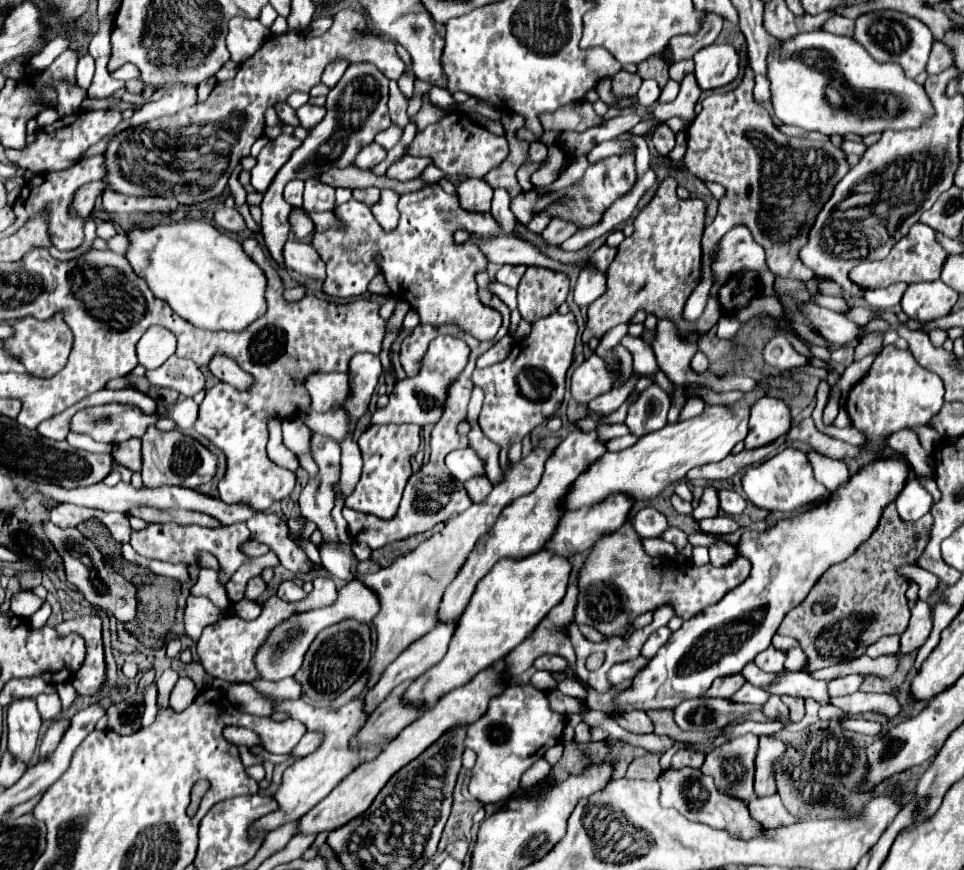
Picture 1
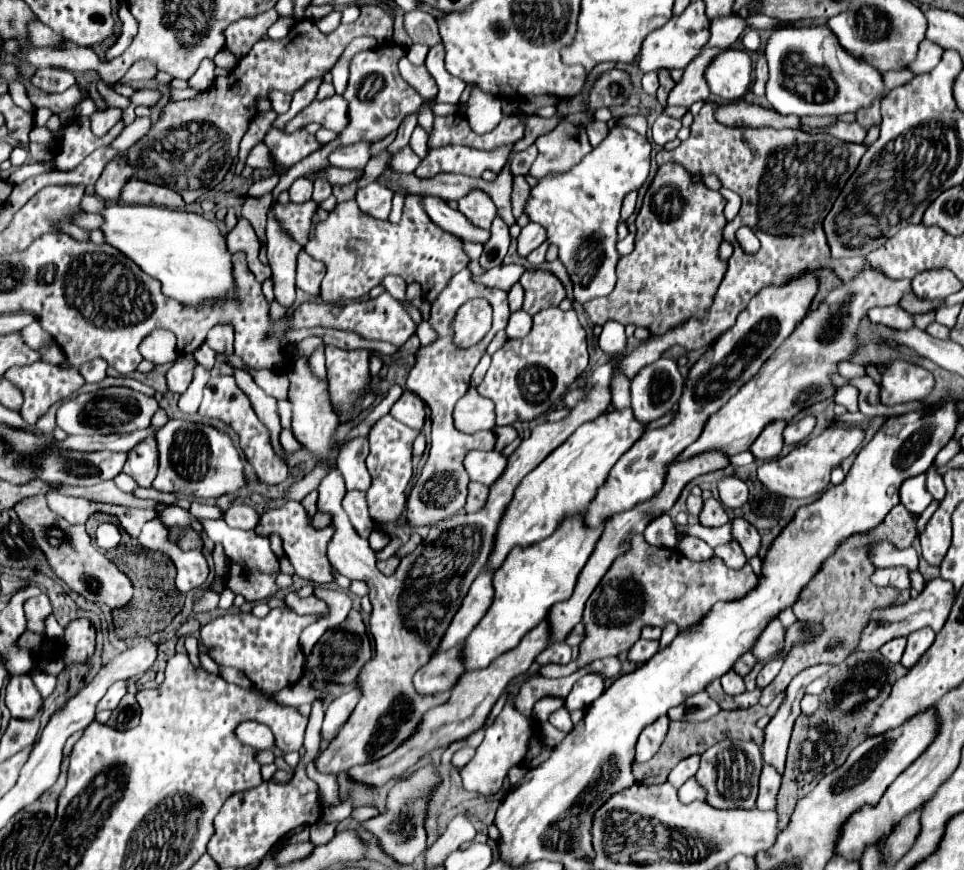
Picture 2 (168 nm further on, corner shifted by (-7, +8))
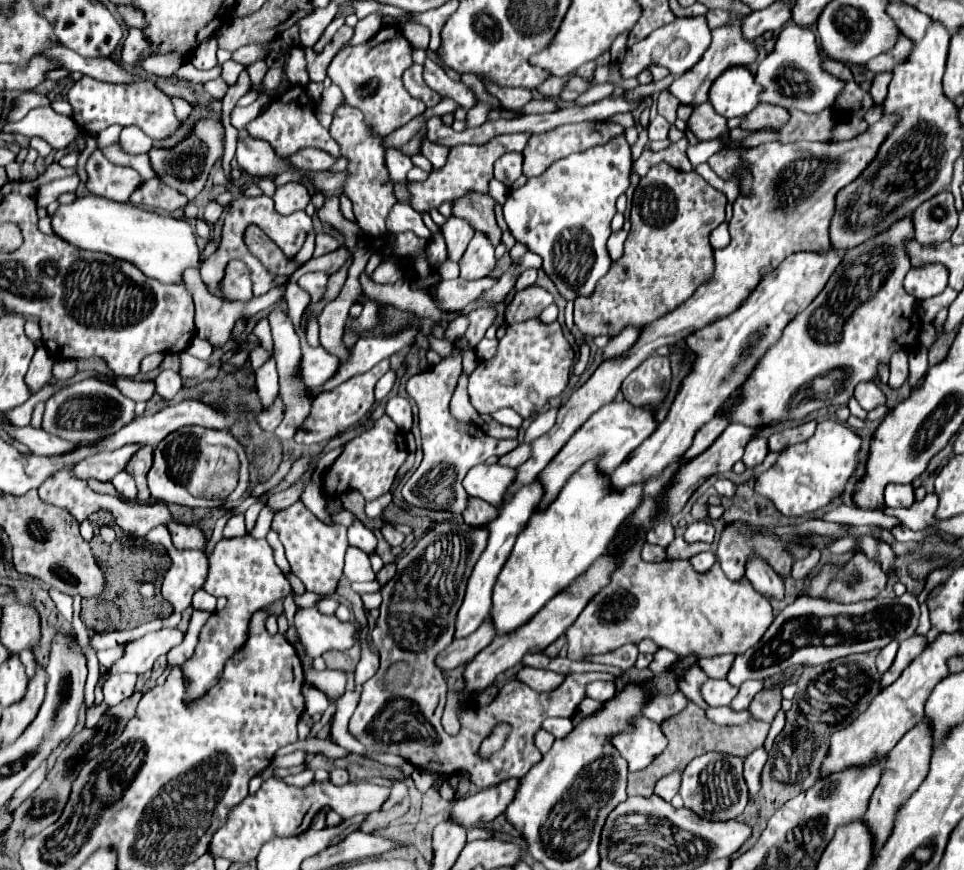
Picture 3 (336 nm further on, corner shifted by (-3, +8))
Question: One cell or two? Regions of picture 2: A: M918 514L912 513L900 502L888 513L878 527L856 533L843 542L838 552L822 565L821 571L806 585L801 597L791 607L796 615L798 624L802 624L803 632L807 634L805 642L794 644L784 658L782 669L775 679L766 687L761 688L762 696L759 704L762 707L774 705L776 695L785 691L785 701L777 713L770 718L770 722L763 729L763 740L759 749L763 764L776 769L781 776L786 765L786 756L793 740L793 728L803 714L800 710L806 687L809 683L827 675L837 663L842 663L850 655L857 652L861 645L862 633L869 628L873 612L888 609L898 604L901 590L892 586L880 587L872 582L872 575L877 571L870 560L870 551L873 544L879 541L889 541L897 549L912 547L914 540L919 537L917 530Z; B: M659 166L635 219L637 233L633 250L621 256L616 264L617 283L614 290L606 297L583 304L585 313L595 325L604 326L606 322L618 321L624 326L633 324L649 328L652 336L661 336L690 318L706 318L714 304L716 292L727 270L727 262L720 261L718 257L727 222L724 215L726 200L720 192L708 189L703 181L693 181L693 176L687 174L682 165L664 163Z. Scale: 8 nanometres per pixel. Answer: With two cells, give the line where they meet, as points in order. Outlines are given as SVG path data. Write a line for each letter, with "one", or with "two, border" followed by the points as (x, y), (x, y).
A: two, border (834, 664), (811, 664), (798, 672), (788, 683), (785, 690)
B: one

